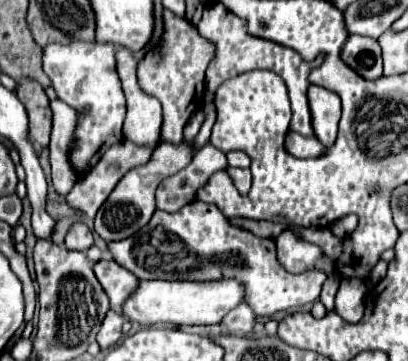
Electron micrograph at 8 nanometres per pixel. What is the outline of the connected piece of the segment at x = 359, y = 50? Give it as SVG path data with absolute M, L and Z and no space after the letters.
M351 35L341 49L341 59L363 79L375 81L383 75L383 61L377 39Z

